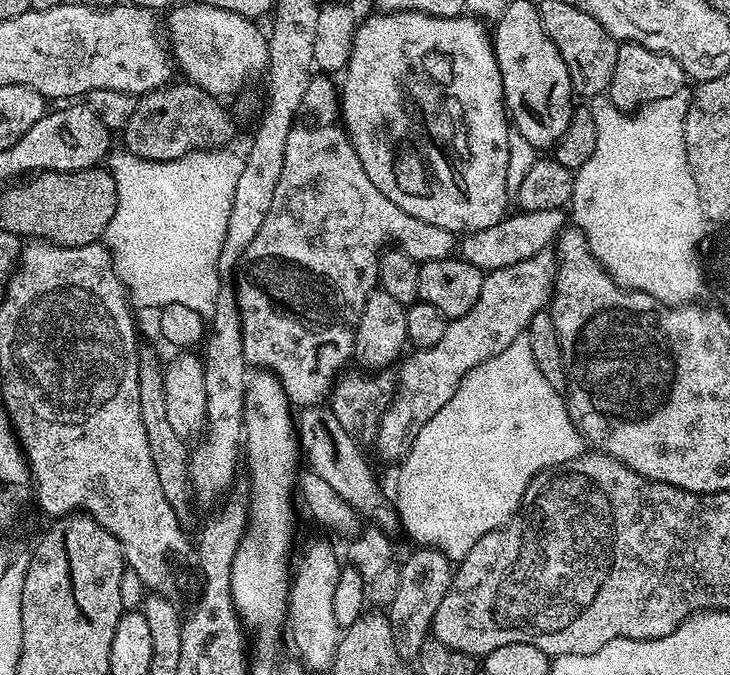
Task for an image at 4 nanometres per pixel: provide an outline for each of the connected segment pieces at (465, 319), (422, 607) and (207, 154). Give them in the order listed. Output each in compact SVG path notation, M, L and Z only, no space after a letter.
M551 251L534 254L514 265L494 269L485 275L482 294L478 302L462 314L462 318L449 320L442 342L433 348L417 348L403 357L398 368L396 390L387 410L381 414L380 427L376 432L374 446L388 460L403 461L418 438L418 430L454 398L458 386L470 370L482 362L502 354L510 342L525 335L534 314L545 311L551 301L556 283L556 258Z
M420 546L405 558L404 564L399 565L400 585L398 594L394 594L394 602L390 602L386 615L390 622L390 630L394 634L394 646L398 646L398 654L405 658L412 658L422 648L422 644L429 640L432 619L442 606L442 598L446 598L446 590L452 585L453 561L438 548Z
M125 150L113 151L109 155L106 164L115 180L118 202L103 239L112 255L115 272L137 307L159 310L167 305L189 306L205 320L212 318L220 289L218 258L229 225L235 187L245 163L241 155L239 157L230 150L197 150L172 161L150 161Z

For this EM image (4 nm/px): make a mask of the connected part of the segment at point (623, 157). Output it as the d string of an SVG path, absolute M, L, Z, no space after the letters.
M681 90L678 94L670 94L670 98L658 98L658 102L650 102L643 108L637 108L635 112L629 114L621 112L620 109L612 105L611 100L607 98L596 98L591 101L590 107L594 114L594 126L598 126L598 142L594 142L594 154L590 154L590 158L586 162L582 162L580 168L575 169L574 179L572 182L572 198L570 201L570 220L575 227L586 238L586 242L590 246L592 256L599 262L600 267L604 271L612 275L612 279L617 284L621 284L623 288L631 288L638 292L645 292L660 301L661 298L676 298L676 294L668 296L666 294L666 270L674 270L668 268L666 264L652 264L652 258L674 258L674 226L676 226L676 204L692 204L692 196L698 194L698 186L694 186L694 178L690 174L690 166L686 158L686 142L684 141L684 119L688 113L688 101L690 99L687 91Z

